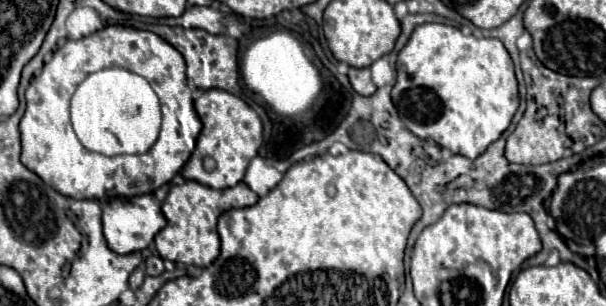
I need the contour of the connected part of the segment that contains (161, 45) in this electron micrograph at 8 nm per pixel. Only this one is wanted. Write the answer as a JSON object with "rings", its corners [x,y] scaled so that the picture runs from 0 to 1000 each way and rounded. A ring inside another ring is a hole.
{"rings":[[[177,82],[167,101],[157,101],[153,114],[144,114],[137,127],[117,134],[111,127],[101,154],[91,160],[87,193],[74,206],[71,232],[64,252],[54,258],[54,271],[45,284],[45,356],[41,376],[35,382],[31,402],[31,435],[35,435],[35,533],[64,572],[81,611],[97,624],[101,637],[120,644],[120,650],[157,650],[157,657],[177,657],[186,644],[226,644],[226,637],[243,637],[262,618],[266,605],[279,598],[299,546],[309,533],[315,493],[322,487],[322,454],[332,435],[332,395],[328,376],[318,350],[318,317],[309,284],[309,252],[305,252],[305,193],[302,180],[279,147],[272,127],[266,127],[259,108],[249,101],[233,101],[219,88],[200,88],[200,82]],[[173,219],[203,219],[213,225],[246,265],[252,297],[259,304],[266,330],[266,369],[269,369],[269,402],[262,428],[262,454],[252,467],[252,480],[243,500],[233,507],[190,507],[177,513],[167,500],[144,493],[134,461],[127,454],[124,428],[117,422],[117,376],[114,376],[114,330],[117,310],[124,304],[127,278],[147,245]]]}

